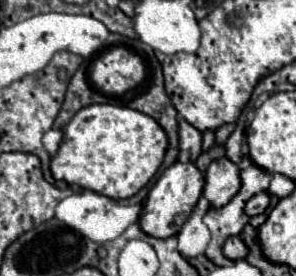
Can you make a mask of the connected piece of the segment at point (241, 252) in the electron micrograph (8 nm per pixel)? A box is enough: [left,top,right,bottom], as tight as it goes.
[223,236,247,260]

